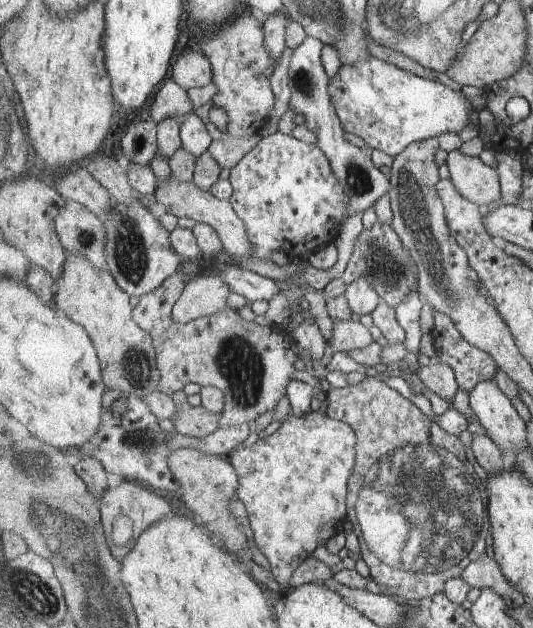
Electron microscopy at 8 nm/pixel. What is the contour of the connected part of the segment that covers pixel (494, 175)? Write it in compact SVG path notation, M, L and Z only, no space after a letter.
M460 149L447 155L452 183L458 193L484 209L502 199L500 175L497 169L482 163L480 157L468 157Z

